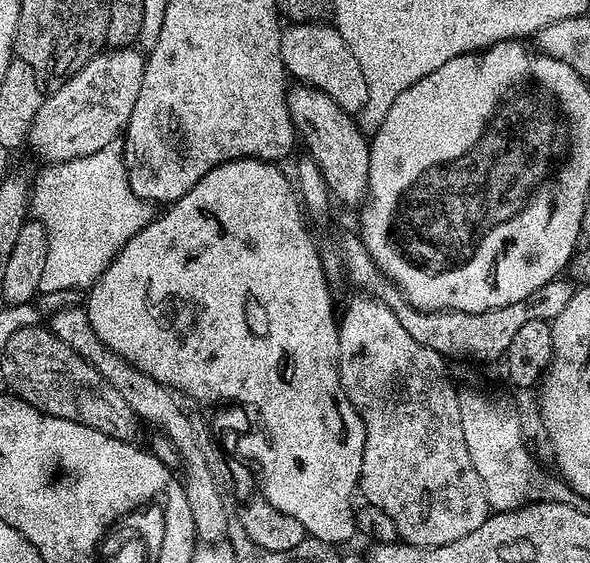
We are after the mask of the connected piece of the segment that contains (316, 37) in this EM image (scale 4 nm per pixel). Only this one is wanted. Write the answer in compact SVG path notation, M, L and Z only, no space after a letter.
M298 22L289 25L280 35L284 69L297 83L321 90L347 114L359 115L366 104L366 76L354 60L354 52L342 40L335 25L324 22Z

